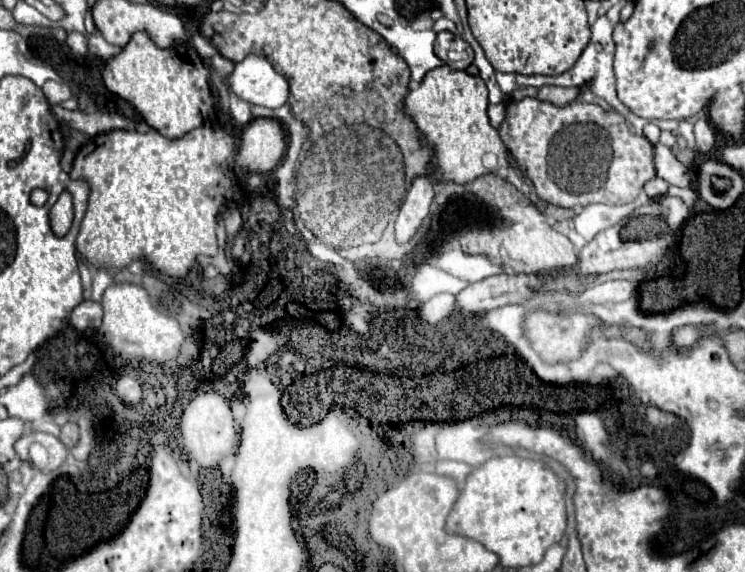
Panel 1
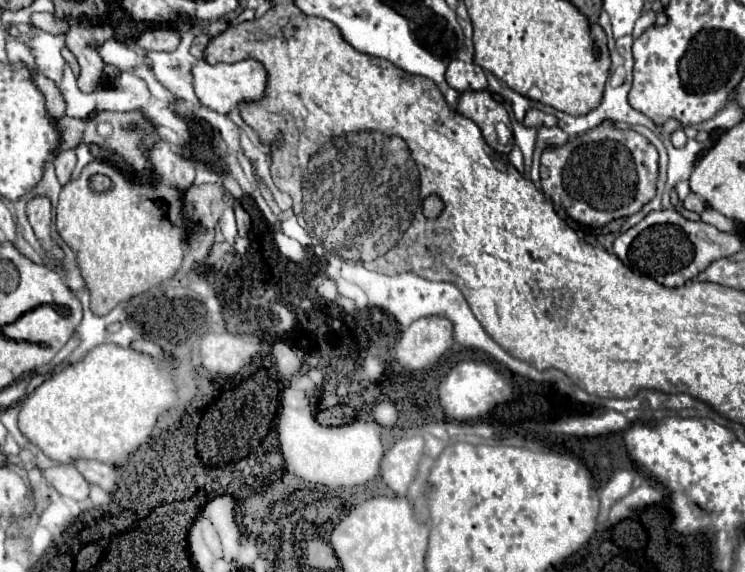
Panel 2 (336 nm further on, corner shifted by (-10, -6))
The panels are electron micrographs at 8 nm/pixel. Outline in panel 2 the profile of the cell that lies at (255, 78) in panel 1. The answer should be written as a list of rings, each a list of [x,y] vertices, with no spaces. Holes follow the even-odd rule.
[[[200,59],[194,67],[194,89],[198,99],[202,101],[204,107],[216,111],[216,113],[230,113],[232,109],[238,109],[240,103],[256,103],[264,97],[266,85],[268,85],[268,73],[264,65],[256,59],[242,59],[238,63],[218,63],[210,65],[204,59]]]

